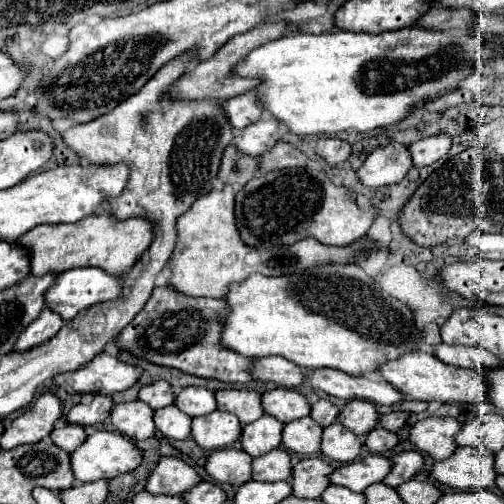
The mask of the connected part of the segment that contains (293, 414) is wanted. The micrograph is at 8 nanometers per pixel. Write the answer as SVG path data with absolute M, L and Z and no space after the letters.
M276 388L262 394L262 406L266 414L272 414L280 422L292 422L286 418L304 418L310 414L310 402L304 394L298 390L288 388Z

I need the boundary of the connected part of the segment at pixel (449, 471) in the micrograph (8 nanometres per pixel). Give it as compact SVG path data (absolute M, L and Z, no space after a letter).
M458 448L446 460L440 460L432 468L432 476L450 488L494 488L494 452L484 448Z

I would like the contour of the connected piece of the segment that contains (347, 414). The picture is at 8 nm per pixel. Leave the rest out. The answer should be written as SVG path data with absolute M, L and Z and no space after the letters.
M368 400L348 402L338 416L338 422L350 428L358 436L366 436L368 432L372 432L378 426L378 420L380 420L380 414L376 412L374 404Z

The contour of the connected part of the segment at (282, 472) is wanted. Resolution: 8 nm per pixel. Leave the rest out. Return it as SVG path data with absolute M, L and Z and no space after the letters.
M276 448L264 456L254 458L252 466L254 480L262 482L278 482L278 480L288 480L292 474L292 458L286 450Z

